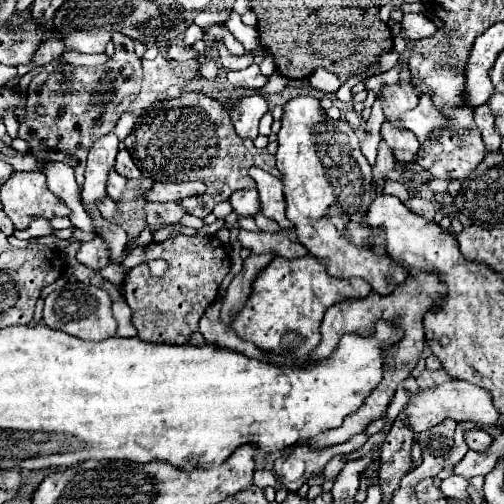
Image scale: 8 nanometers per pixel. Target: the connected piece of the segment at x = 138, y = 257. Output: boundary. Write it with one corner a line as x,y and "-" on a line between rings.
139,246
133,252
128,254
122,265
125,266
126,268
131,269
142,262
147,262
147,259
145,258
144,255
146,247
147,246

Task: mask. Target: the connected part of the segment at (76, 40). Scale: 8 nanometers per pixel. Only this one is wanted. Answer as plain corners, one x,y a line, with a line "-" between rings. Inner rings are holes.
108,31
100,33
72,33
64,37
64,47
76,53
104,53
106,43
110,41

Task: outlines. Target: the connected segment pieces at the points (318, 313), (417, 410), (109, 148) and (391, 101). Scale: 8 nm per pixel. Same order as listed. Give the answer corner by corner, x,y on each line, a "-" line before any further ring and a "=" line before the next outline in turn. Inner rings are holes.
312,255
306,257
298,257
298,259
282,259
282,257
274,257
272,263
260,271
260,275
254,279
252,283
252,293
248,297
248,301
244,303
244,307
236,313
236,317
232,319
232,329
246,341
252,341
258,349
264,351
274,351
276,355
284,355
284,357
296,357
296,359
306,359
316,345
320,343
320,323
322,317
326,313
326,309
338,301
344,299
362,299
370,293
370,285
358,277
354,279
336,279
330,277
324,269
324,263
318,261
=
446,381
436,387
420,389
418,395
410,397
410,401
404,407
404,413
406,413
406,423
414,433
428,431
448,417
454,421
472,419
480,427
494,427
496,417
498,417
494,405
492,405
492,397
488,397
488,391
480,389
476,385
464,383
464,381
=
104,135
88,151
86,183
82,187
82,201
86,207
96,207
96,201
106,195
106,177
114,167
116,153
120,151
120,139
116,135
=
406,83
384,85
380,89
380,95
378,97
382,99
382,109
384,109
386,119
392,121
392,125
396,125
396,127
402,127
400,121
398,121
400,113
418,105
418,97
414,95
412,87
406,85

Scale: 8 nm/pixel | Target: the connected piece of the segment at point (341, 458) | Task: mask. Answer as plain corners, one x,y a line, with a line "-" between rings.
347,454
335,456
326,465
323,471
325,479
324,483
322,484
323,492
331,491
337,474
339,474
339,472
343,469
345,465
344,461
346,460
346,458

